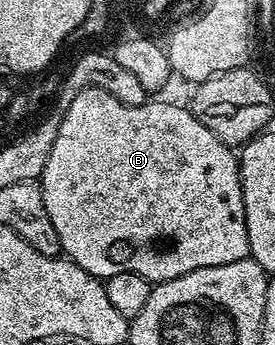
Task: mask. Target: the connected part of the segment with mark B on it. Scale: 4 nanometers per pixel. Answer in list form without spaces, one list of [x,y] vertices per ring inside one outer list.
[[[83,89],[69,103],[69,111],[61,119],[61,127],[57,131],[57,139],[53,143],[53,151],[49,151],[49,159],[45,163],[45,171],[41,178],[41,188],[45,199],[45,211],[49,211],[49,219],[53,219],[53,227],[57,227],[60,250],[89,275],[106,279],[113,275],[132,273],[141,275],[152,283],[177,279],[189,271],[197,271],[201,267],[217,267],[225,263],[237,263],[250,254],[247,224],[245,223],[245,203],[243,188],[239,178],[239,158],[232,146],[226,145],[205,123],[198,121],[191,114],[190,108],[170,105],[167,101],[148,100],[146,105],[129,107],[121,103],[112,93],[104,89]]]

